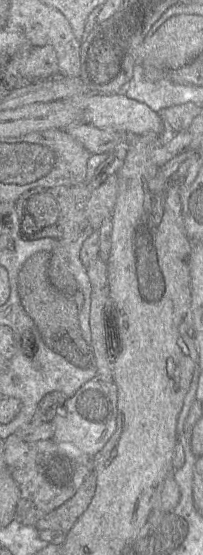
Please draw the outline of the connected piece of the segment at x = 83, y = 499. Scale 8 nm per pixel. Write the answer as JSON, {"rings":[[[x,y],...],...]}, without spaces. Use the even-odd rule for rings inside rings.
{"rings":[[[91,471],[76,493],[61,506],[49,512],[35,525],[37,530],[54,529],[66,533],[88,508],[96,490],[96,475]]]}

